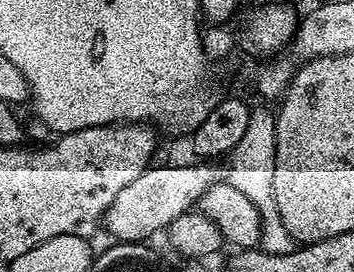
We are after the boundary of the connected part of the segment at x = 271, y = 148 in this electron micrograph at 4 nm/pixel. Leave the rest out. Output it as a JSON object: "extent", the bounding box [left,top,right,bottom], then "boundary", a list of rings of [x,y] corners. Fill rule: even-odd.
{"extent":[226,113,294,255],"boundary":[[[254,113],[250,117],[250,129],[246,129],[246,137],[231,151],[228,163],[226,182],[234,185],[238,193],[246,193],[260,214],[259,246],[272,255],[290,253],[294,249],[294,241],[286,227],[278,217],[278,209],[274,205],[272,190],[274,189],[274,157],[276,156],[276,116]],[[232,159],[232,160],[231,160]]]}

